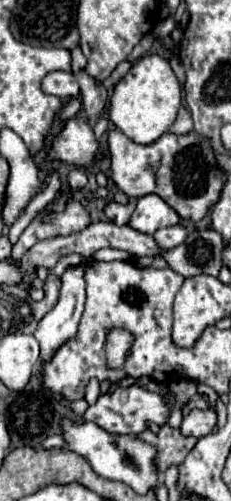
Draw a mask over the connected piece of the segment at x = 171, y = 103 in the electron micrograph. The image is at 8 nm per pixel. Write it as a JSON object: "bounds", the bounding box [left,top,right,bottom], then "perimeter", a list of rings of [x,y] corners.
{"bounds":[110,55,180,143],"perimeter":[[[144,55],[136,59],[132,69],[116,83],[110,95],[110,121],[136,143],[154,143],[174,123],[180,101],[180,83],[168,61],[160,55]]]}

